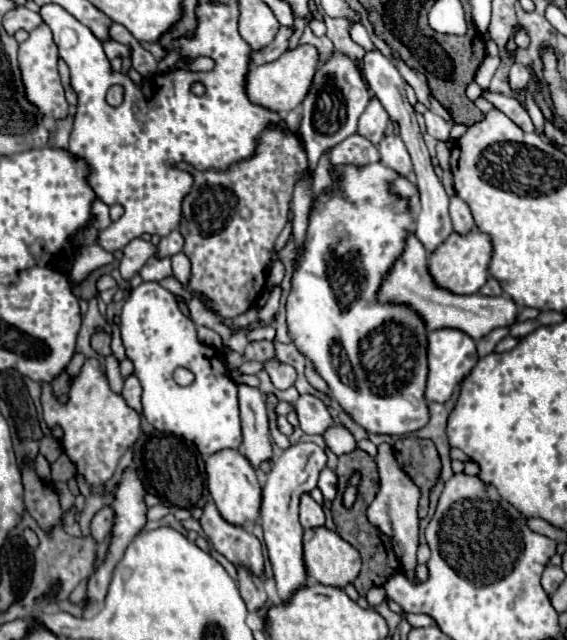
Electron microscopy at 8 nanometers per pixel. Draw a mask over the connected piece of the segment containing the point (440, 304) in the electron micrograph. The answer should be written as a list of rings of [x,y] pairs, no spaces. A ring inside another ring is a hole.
[[[410,234],[406,240],[406,248],[400,256],[400,260],[394,264],[390,274],[386,276],[378,298],[382,302],[396,302],[396,304],[410,304],[416,312],[426,322],[428,330],[438,330],[438,328],[456,328],[472,336],[474,340],[480,340],[486,336],[490,330],[498,326],[510,326],[516,320],[516,304],[508,298],[490,298],[482,294],[454,294],[442,286],[438,286],[428,270],[428,252],[420,244],[420,240]]]

